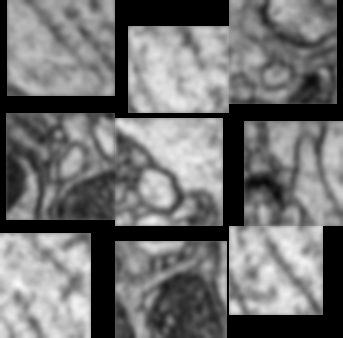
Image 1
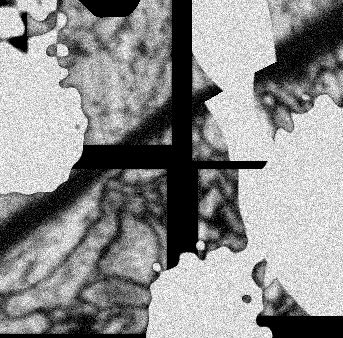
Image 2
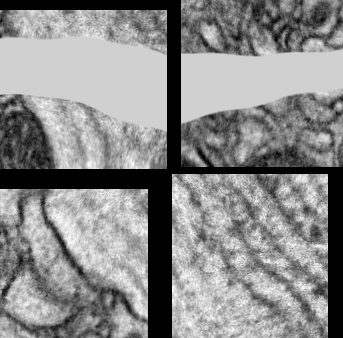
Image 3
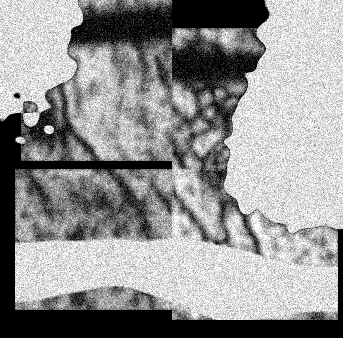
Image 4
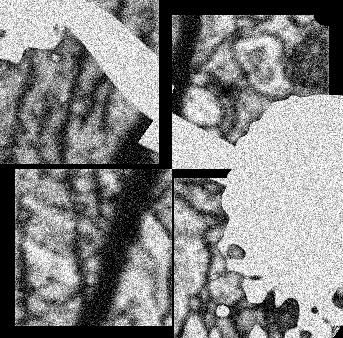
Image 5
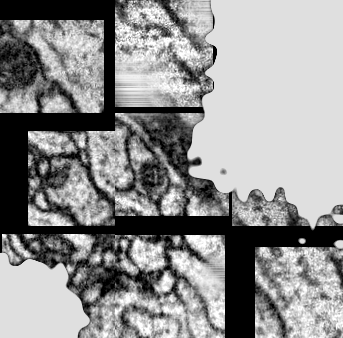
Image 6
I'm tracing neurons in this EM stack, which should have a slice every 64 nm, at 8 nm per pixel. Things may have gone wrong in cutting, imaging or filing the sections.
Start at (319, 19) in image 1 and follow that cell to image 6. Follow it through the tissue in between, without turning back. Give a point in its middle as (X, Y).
(70, 185)

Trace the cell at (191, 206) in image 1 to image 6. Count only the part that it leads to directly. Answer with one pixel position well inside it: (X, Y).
(172, 206)

